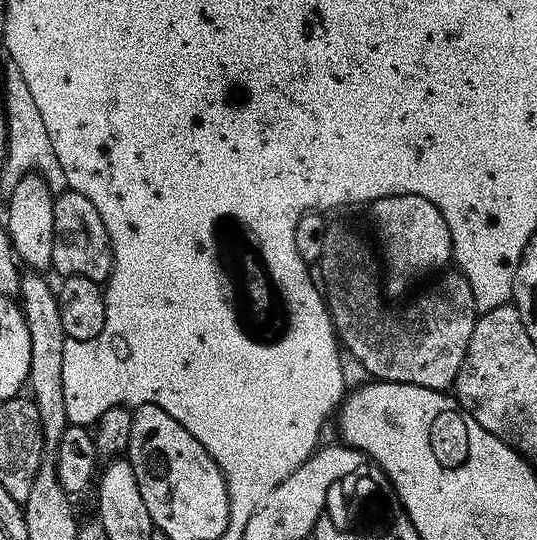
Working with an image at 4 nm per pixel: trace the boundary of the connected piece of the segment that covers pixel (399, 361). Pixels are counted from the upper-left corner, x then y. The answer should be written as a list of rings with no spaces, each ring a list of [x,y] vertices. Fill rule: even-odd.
[[[327,231],[320,267],[320,288],[324,293],[326,308],[330,311],[330,323],[338,334],[341,347],[347,353],[350,351],[362,363],[363,370],[374,375],[371,377],[375,381],[415,384],[437,392],[453,385],[462,369],[468,342],[480,315],[472,294],[472,286],[468,286],[468,278],[464,278],[462,272],[443,271],[437,277],[439,280],[415,304],[393,312],[392,309],[386,308],[385,302],[382,301],[382,284],[378,281],[378,264],[374,261],[373,254],[368,249],[361,248],[352,233]]]

